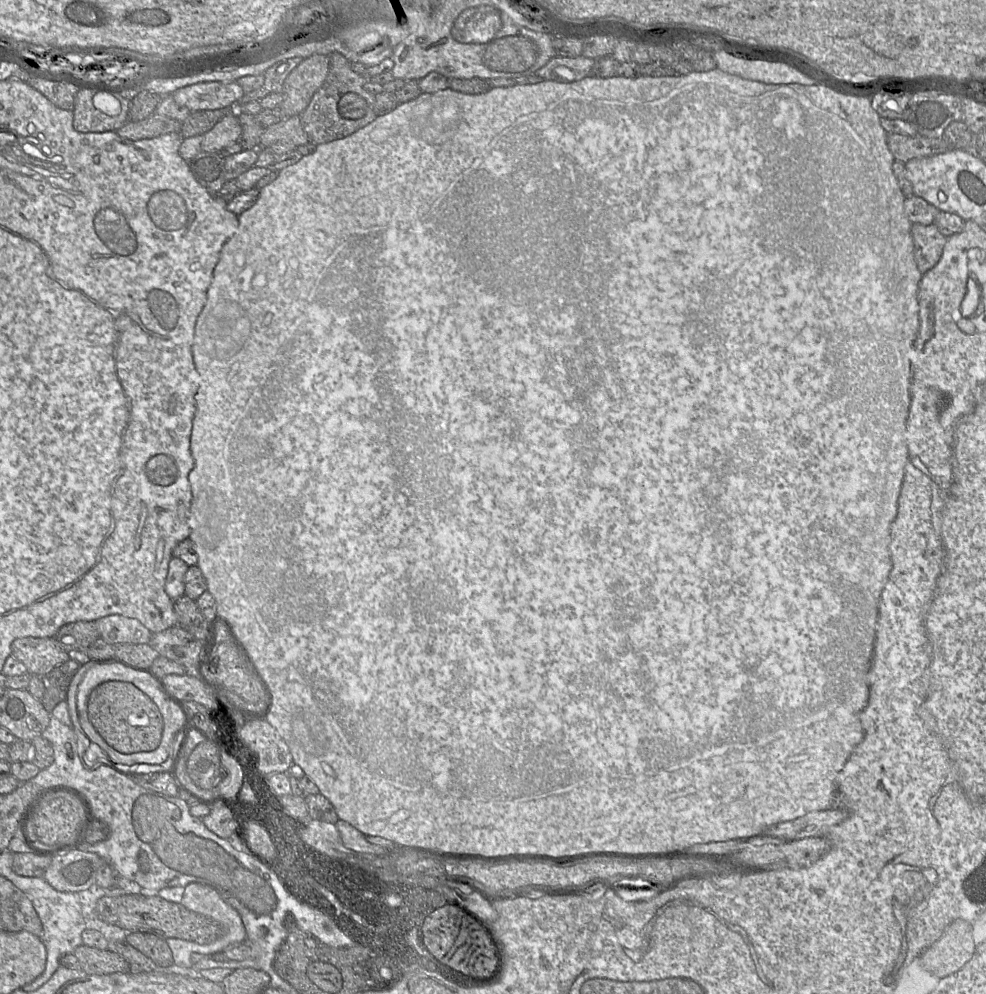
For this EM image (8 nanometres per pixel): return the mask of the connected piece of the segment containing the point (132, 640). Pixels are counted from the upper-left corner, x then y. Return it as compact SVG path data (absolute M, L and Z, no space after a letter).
M108 615L97 619L99 636L111 645L149 644L153 633L141 622L122 615Z

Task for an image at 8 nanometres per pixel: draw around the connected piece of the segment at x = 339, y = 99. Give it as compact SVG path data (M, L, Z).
M332 53L329 58L330 67L323 85L300 115L309 142L315 145L348 137L379 118L376 117L376 98L365 88L370 77L354 72L350 61L340 53Z

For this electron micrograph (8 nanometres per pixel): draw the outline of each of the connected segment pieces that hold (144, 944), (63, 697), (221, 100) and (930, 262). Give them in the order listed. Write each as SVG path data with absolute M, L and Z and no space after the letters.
M128 932L126 941L160 967L174 964L172 951L165 939L147 932Z
M70 658L41 676L44 684L41 702L50 714L60 702L67 701L71 681L80 666L77 659Z
M204 82L182 87L172 96L192 112L234 107L244 96L243 88L236 82Z
M912 223L911 234L914 241L914 257L919 271L924 274L940 259L947 237L934 223Z

